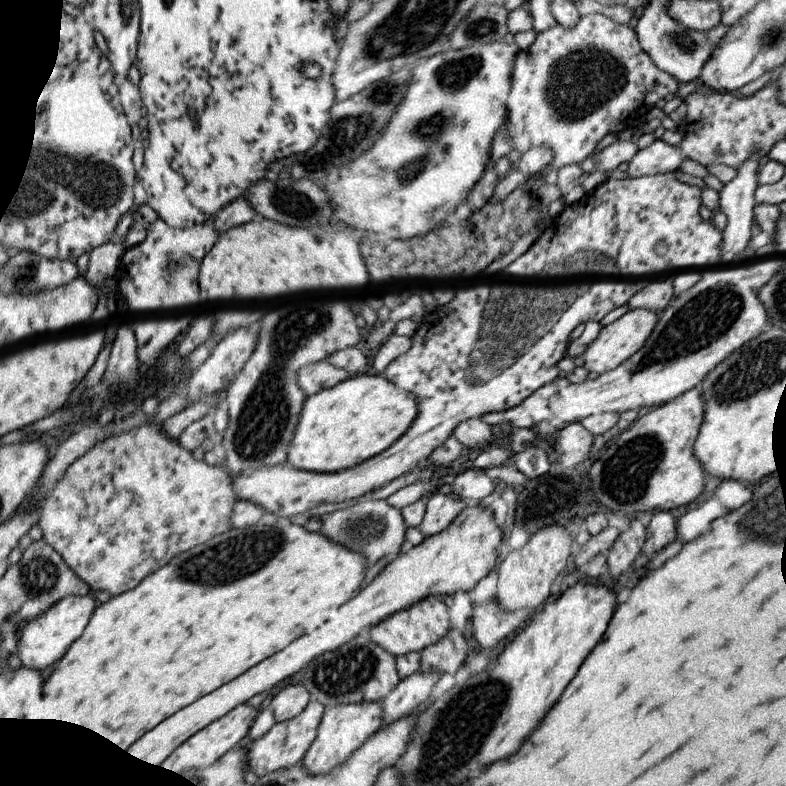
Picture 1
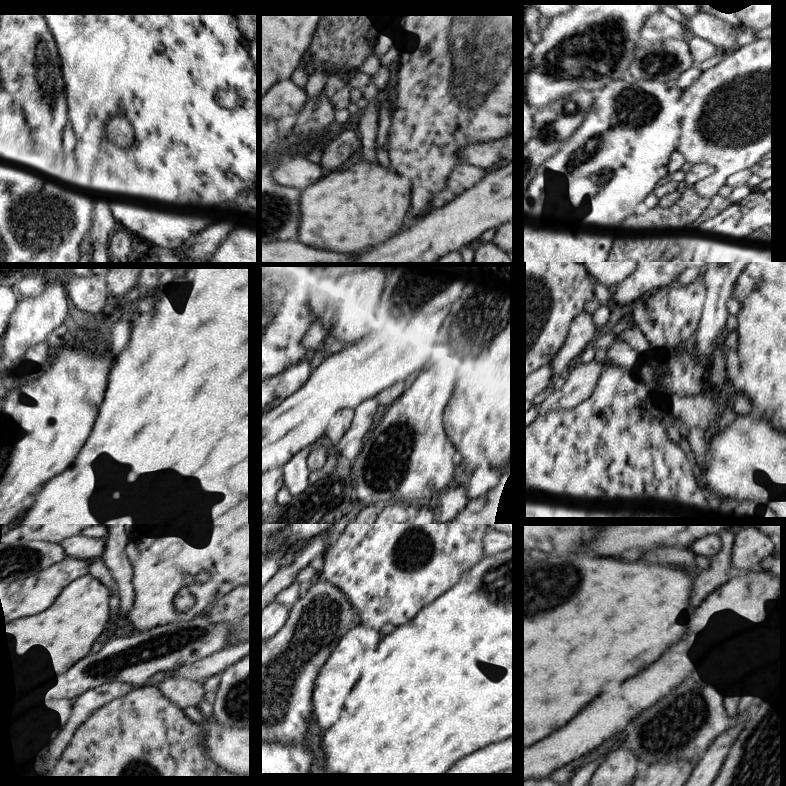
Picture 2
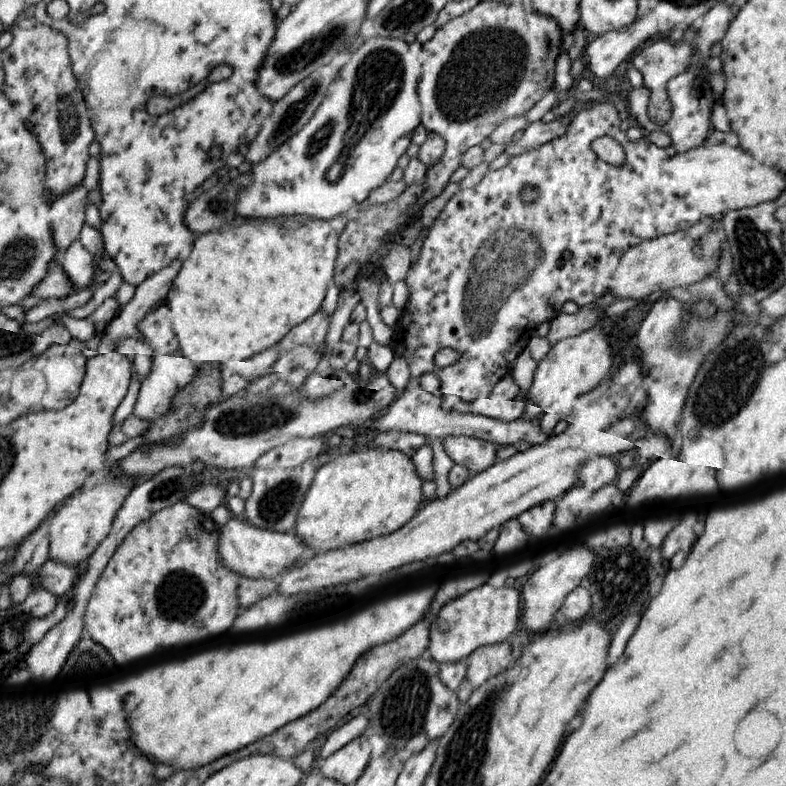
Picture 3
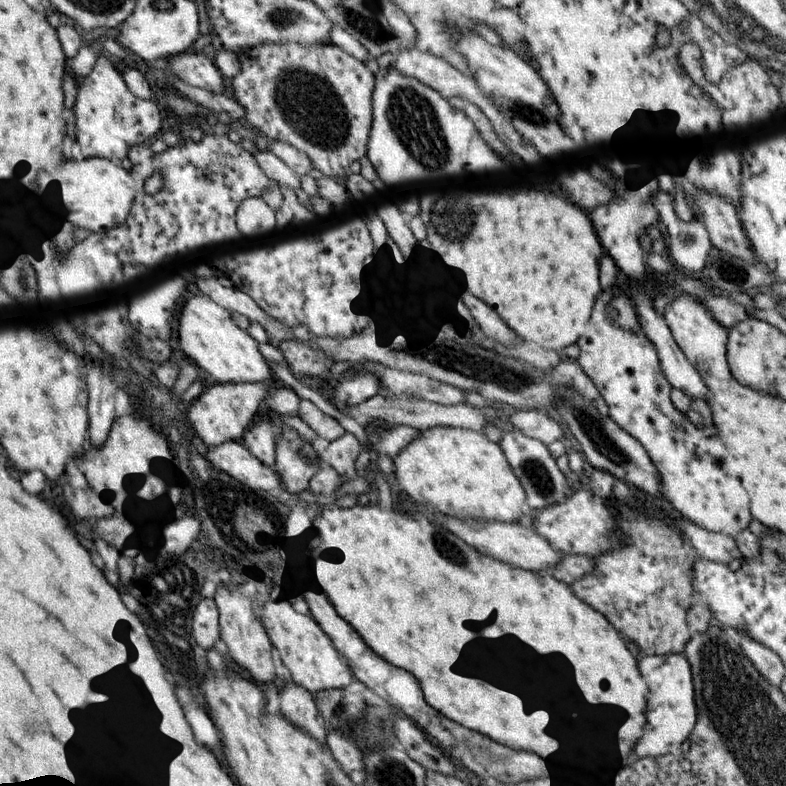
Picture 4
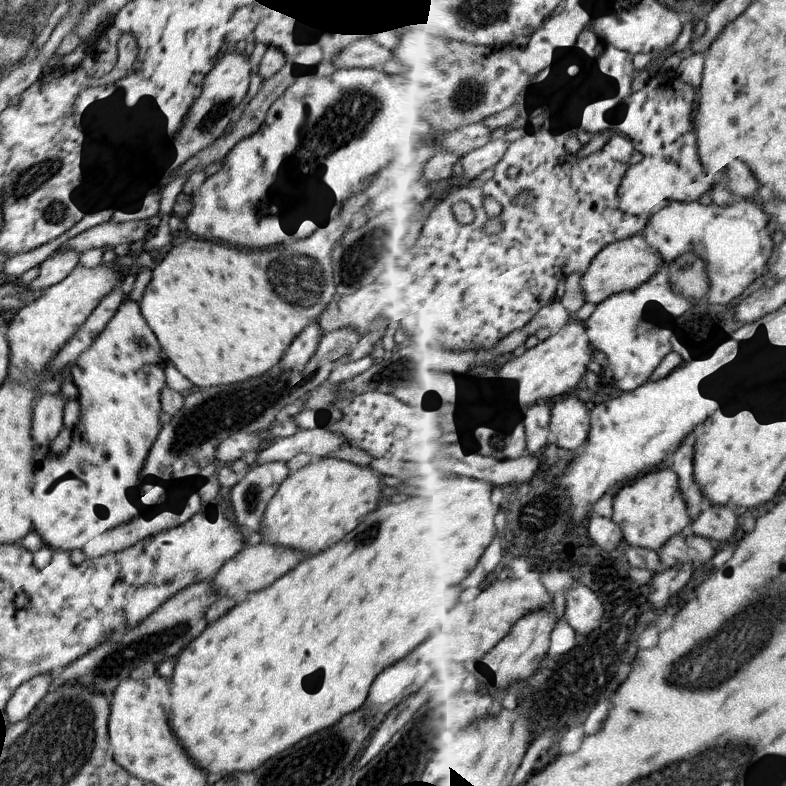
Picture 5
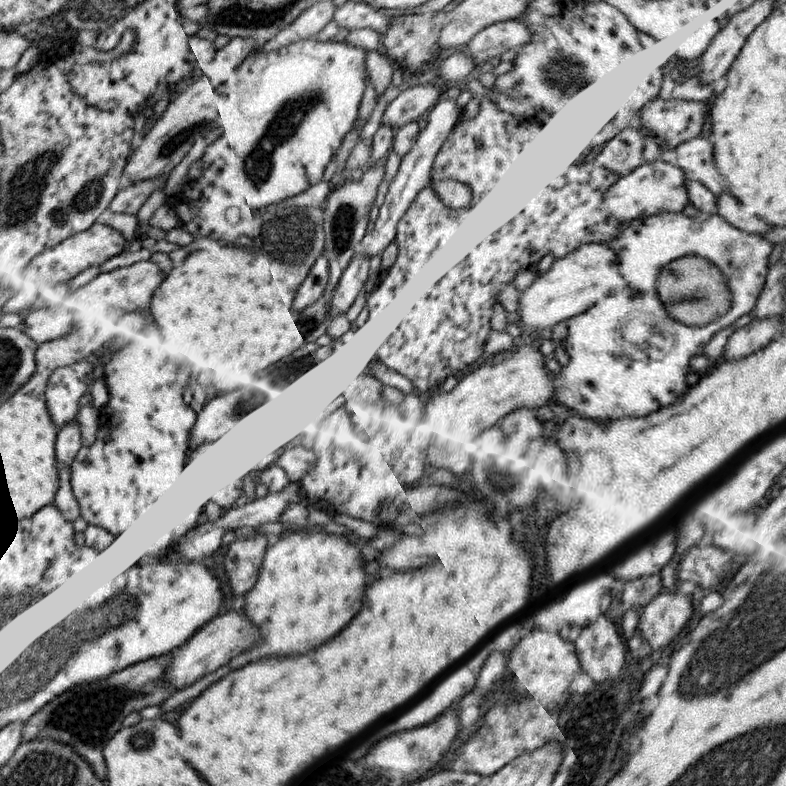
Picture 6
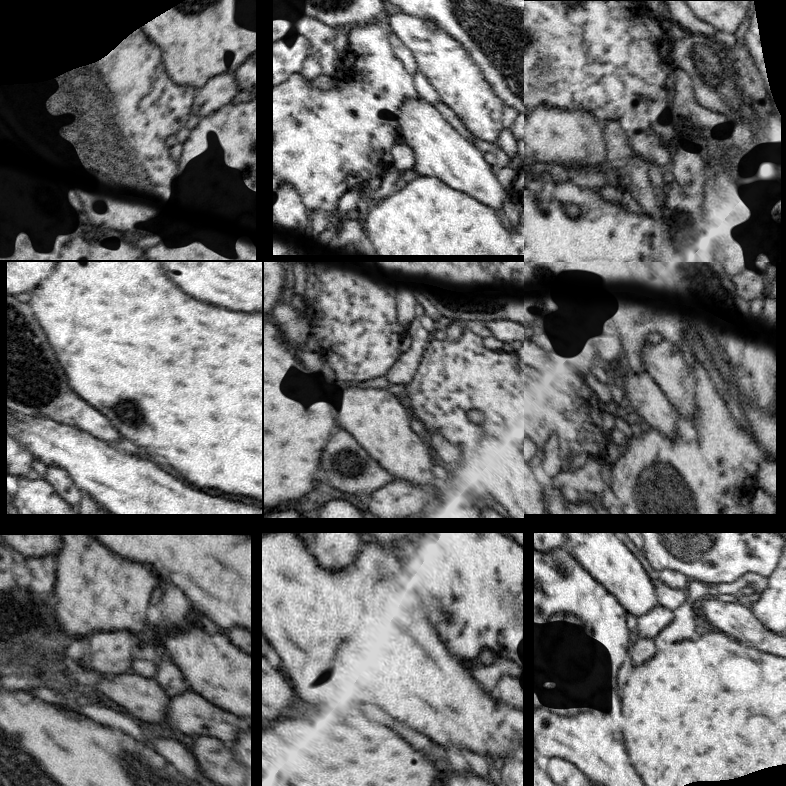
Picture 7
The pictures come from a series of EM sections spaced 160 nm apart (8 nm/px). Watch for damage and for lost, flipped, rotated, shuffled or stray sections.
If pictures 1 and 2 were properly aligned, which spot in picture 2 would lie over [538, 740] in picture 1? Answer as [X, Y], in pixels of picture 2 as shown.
[76, 450]

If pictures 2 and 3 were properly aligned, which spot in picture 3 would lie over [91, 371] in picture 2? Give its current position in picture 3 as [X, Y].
[618, 607]

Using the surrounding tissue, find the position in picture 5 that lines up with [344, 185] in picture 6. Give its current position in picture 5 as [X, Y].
[348, 235]

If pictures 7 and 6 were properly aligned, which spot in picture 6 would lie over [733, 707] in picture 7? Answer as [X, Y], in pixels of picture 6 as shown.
[781, 119]

